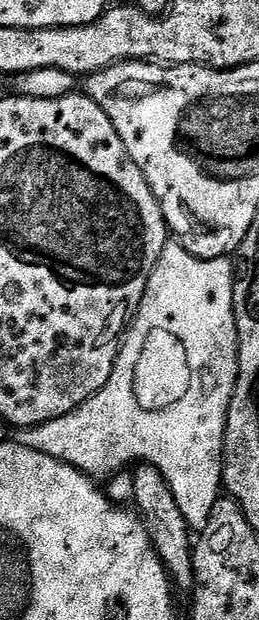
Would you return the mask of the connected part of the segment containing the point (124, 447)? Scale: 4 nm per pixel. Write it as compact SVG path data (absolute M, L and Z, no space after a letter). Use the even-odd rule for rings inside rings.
M164 253L159 258L159 266L153 269L149 277L149 285L145 289L143 299L129 323L129 330L122 340L119 356L115 362L109 381L89 401L85 401L75 411L65 413L53 421L45 421L41 425L22 428L18 432L17 442L25 445L25 449L37 449L37 453L45 453L57 461L67 463L92 477L110 477L132 465L156 467L167 478L167 483L173 489L173 497L177 497L177 505L185 517L188 528L198 533L205 529L209 521L209 513L213 505L221 498L223 487L223 438L225 437L225 421L229 413L231 399L235 396L235 383L239 380L239 330L235 324L235 273L230 258L194 259L192 255L180 254L180 275L167 275L165 267L171 263L170 254Z

